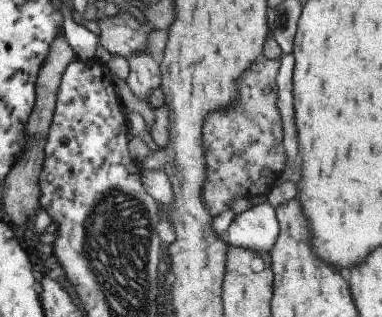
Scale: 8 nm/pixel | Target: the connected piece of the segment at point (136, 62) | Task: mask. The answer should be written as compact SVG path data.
M136 52L126 58L128 76L125 82L138 100L147 100L148 95L161 81L160 70L147 52Z

